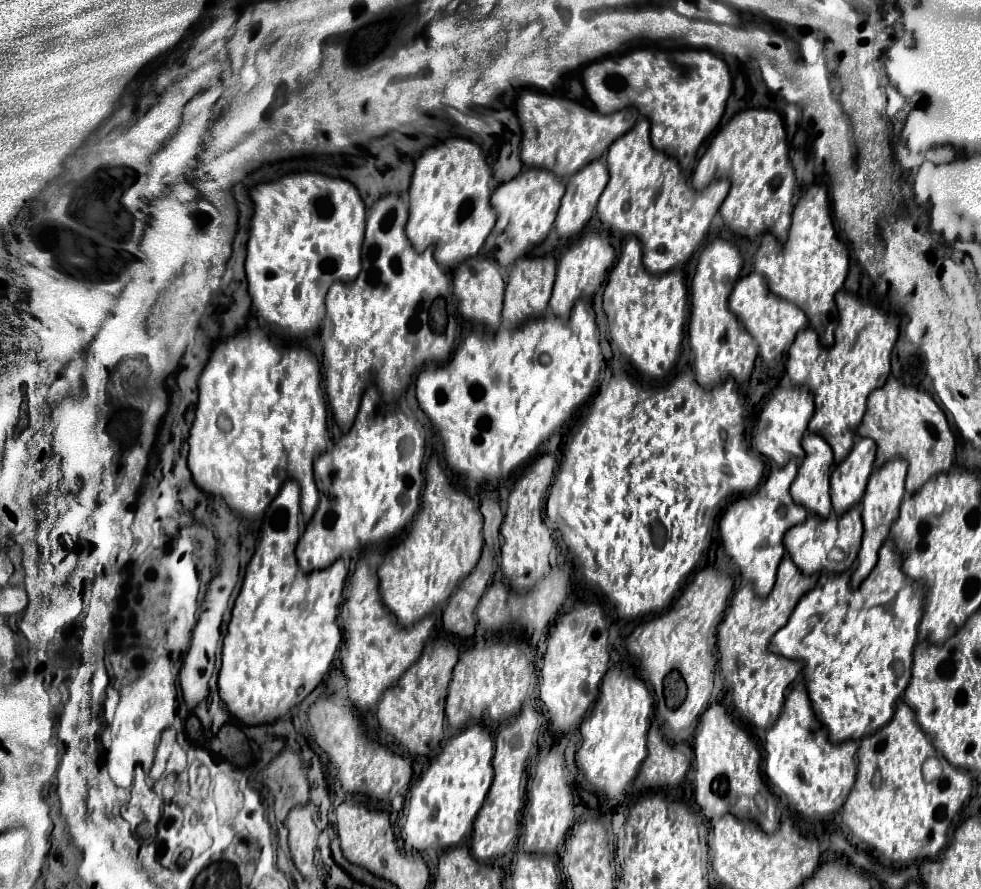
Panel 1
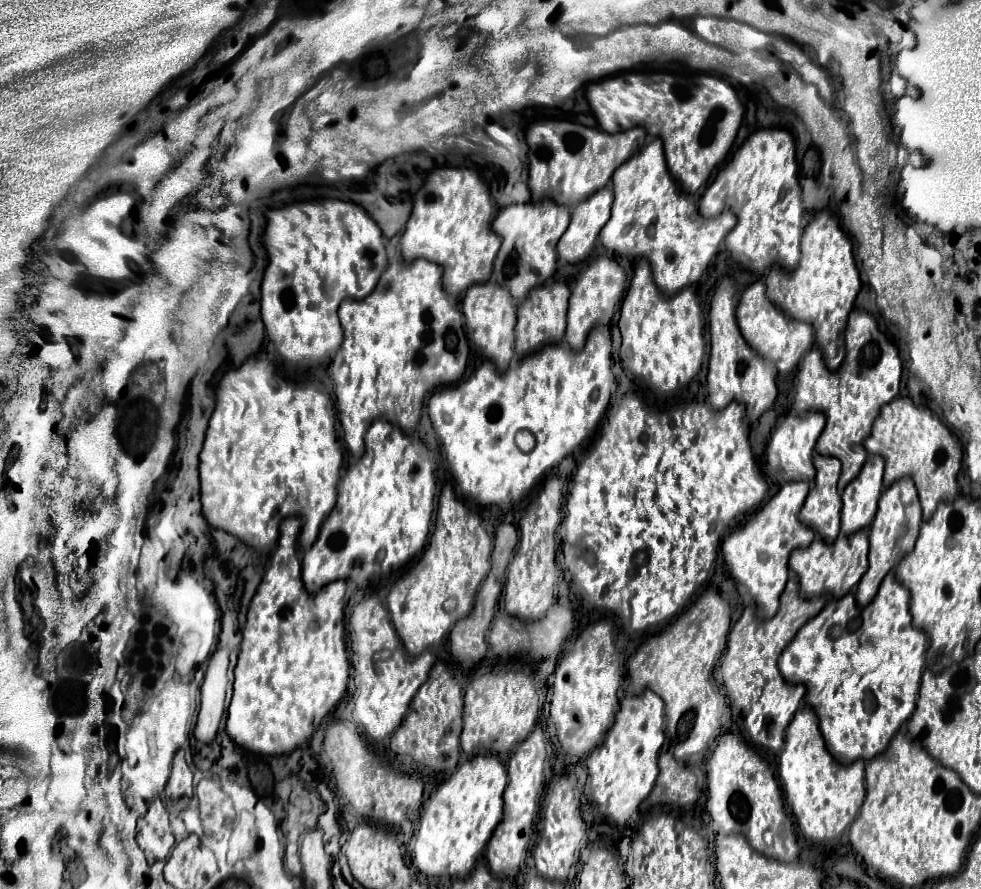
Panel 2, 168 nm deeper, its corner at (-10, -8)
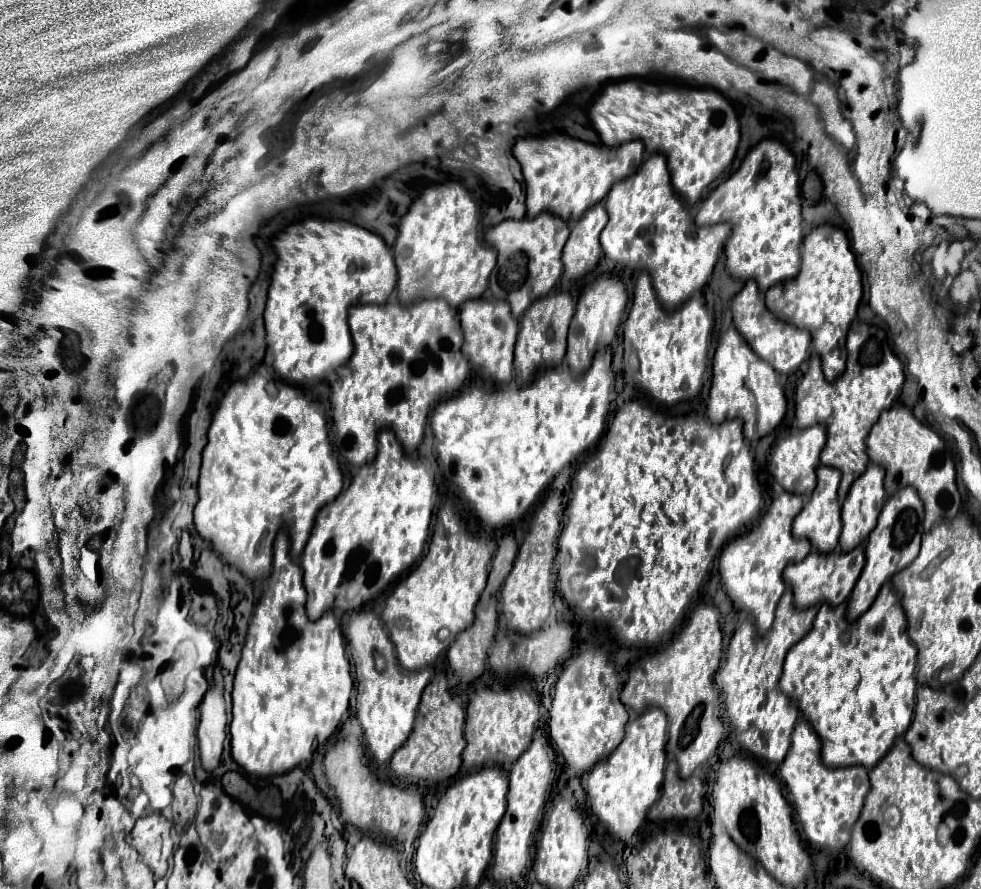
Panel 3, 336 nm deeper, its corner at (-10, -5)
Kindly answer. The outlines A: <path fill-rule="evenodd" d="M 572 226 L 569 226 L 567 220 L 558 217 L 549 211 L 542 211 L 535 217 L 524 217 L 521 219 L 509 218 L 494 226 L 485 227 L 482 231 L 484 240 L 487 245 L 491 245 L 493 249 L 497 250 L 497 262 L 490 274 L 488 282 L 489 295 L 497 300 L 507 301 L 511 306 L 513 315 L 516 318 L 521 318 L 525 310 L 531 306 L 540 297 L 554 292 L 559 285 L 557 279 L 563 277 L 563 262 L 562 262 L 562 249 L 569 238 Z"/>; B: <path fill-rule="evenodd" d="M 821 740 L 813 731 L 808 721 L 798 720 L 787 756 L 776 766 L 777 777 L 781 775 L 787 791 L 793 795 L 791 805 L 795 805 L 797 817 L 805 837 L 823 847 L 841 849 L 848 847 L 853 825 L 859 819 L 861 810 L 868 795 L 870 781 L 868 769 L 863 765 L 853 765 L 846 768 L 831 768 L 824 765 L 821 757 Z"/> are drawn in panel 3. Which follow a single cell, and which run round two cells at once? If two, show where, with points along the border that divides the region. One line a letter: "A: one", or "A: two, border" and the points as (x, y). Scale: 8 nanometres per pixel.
A: one
B: one

